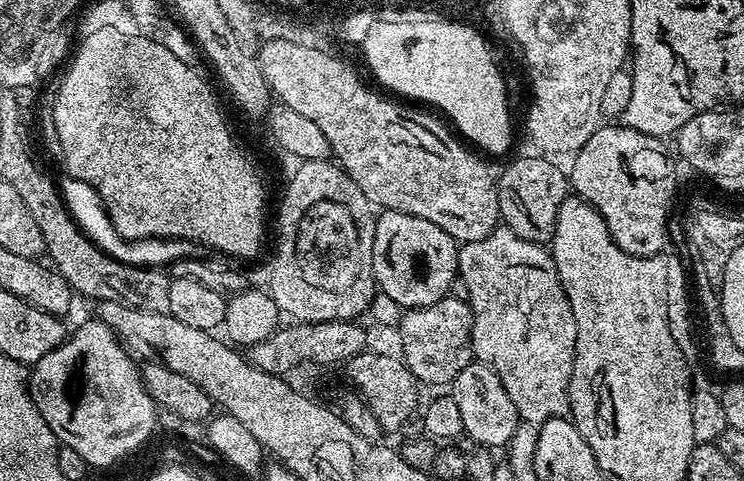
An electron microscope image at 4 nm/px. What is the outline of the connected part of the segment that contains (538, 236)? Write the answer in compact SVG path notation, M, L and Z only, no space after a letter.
M544 154L536 155L520 156L498 172L496 193L503 227L518 234L518 238L526 238L526 242L547 245L556 229L558 210L570 195L570 180L565 169L563 172L552 161L555 159Z

